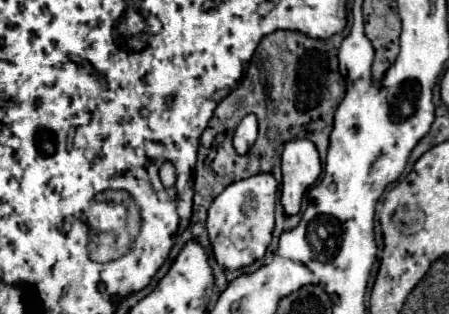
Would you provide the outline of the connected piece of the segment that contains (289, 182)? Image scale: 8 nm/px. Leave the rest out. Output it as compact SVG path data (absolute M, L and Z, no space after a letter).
M287 141L281 155L281 173L281 205L285 209L285 215L297 215L305 191L321 175L321 161L313 141Z

